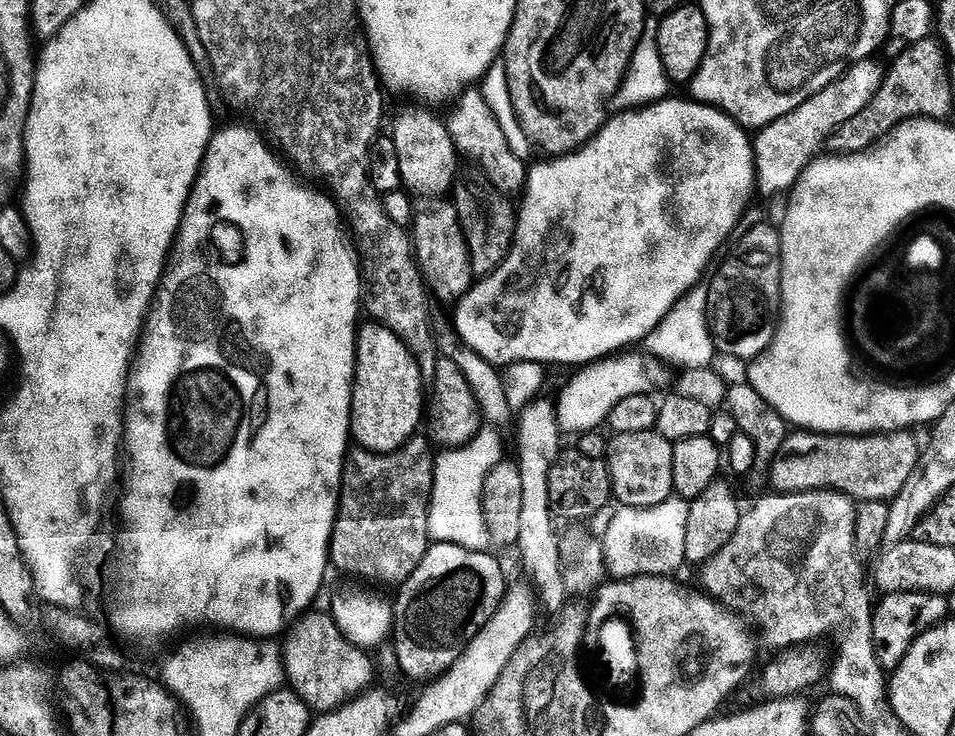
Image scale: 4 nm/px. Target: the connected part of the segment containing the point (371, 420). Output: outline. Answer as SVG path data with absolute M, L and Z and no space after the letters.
M381 327L380 340L373 344L356 345L356 383L352 389L352 430L361 449L366 452L397 452L403 448L413 436L417 435L420 419L426 416L426 381L420 372L416 359L413 358L407 346L389 330Z

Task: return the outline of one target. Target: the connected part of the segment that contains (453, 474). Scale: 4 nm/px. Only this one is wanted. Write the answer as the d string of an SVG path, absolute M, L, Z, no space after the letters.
M481 429L469 443L441 451L442 454L435 457L435 482L428 519L429 537L435 543L460 545L472 552L489 551L492 543L483 507L485 480L504 460L502 440L496 435L491 429Z

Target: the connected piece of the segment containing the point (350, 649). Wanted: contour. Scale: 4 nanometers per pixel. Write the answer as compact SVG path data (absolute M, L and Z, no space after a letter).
M309 611L291 625L284 644L282 672L295 692L313 713L333 712L373 687L372 660L367 651L357 648L340 632L327 611Z

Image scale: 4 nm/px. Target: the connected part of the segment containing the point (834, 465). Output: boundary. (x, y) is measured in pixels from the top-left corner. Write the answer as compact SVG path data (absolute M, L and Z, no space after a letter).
M794 432L786 439L785 447L793 454L798 454L800 460L788 460L784 455L784 464L800 464L800 476L808 480L808 484L816 484L816 474L828 474L836 476L844 488L848 488L844 496L849 492L856 492L856 500L859 496L868 496L868 503L883 503L892 501L904 488L904 484L915 475L918 462L914 457L900 452L900 446L896 442L888 442L886 438L851 438L848 436L817 436L808 432Z

